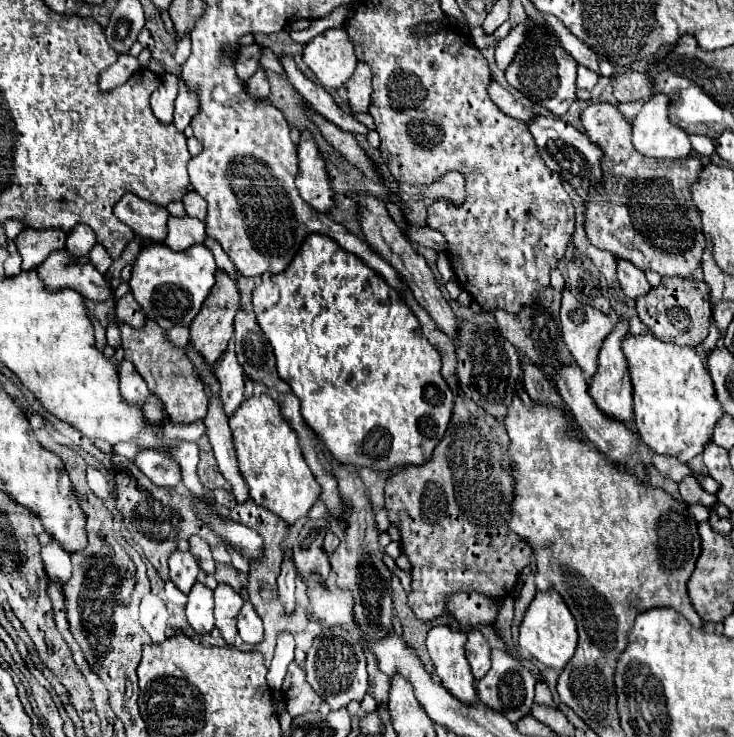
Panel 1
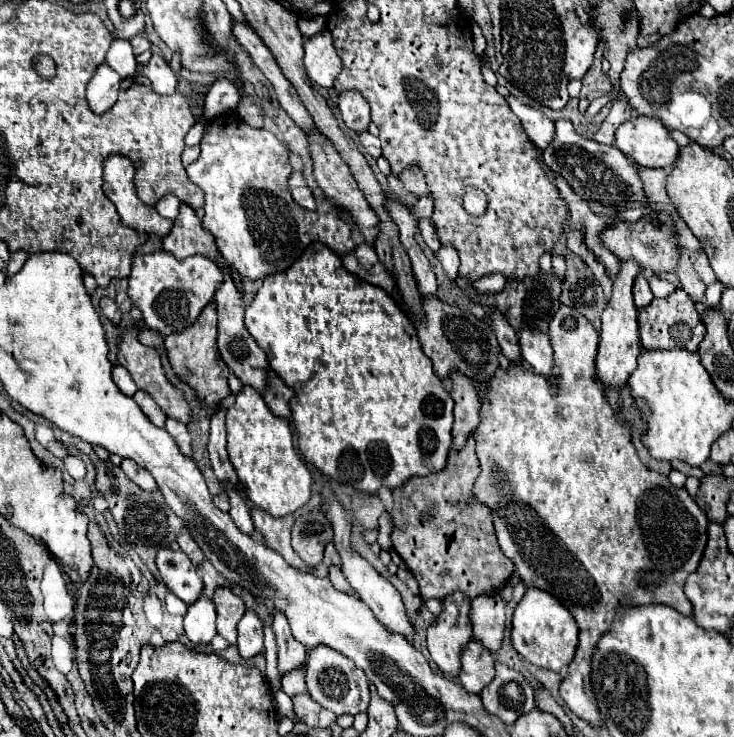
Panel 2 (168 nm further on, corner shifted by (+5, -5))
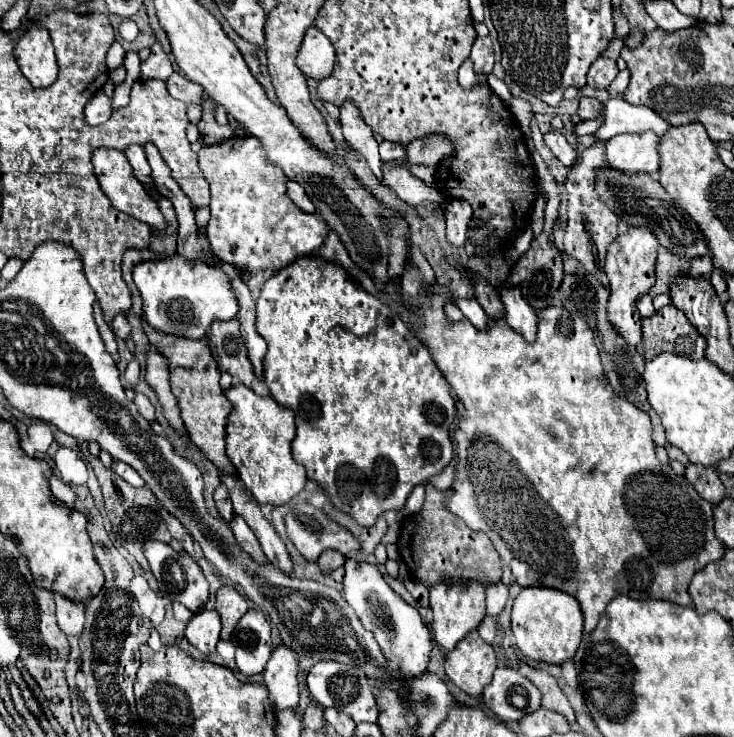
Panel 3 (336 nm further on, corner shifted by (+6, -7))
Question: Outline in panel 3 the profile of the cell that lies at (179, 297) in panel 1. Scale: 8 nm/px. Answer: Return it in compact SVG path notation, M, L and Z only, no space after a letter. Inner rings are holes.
M174 255L170 259L142 261L134 267L134 283L144 301L146 321L170 335L204 339L214 321L234 319L240 311L230 277L220 267L198 259L182 259L180 255Z

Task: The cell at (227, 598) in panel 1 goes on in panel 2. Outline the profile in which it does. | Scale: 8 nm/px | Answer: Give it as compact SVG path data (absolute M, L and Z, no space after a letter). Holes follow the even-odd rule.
M219 587L213 595L217 607L217 633L227 639L231 645L237 641L237 621L245 613L245 605L239 597L231 593L229 587Z

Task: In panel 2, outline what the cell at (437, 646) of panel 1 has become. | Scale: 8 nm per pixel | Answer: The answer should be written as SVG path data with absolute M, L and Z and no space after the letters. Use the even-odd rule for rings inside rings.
M453 593L443 599L443 613L437 623L427 629L427 649L439 671L447 677L457 677L461 671L461 653L471 639L469 597Z

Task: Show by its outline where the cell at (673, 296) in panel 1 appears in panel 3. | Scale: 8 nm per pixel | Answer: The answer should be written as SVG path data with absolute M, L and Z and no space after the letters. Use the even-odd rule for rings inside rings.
M668 305L656 311L654 317L642 319L642 349L646 361L652 361L664 351L696 361L704 359L706 339L696 333L680 309Z

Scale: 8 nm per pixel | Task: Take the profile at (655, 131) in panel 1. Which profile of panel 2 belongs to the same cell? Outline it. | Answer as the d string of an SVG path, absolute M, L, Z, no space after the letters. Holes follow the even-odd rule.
M635 117L625 121L617 133L615 143L621 153L643 167L669 169L677 161L679 145L673 141L669 129L655 117Z

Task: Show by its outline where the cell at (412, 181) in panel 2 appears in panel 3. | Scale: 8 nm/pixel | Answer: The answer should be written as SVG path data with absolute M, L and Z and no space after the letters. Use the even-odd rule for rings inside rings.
M426 135L408 143L408 161L422 165L436 165L452 153L452 143L444 135Z

